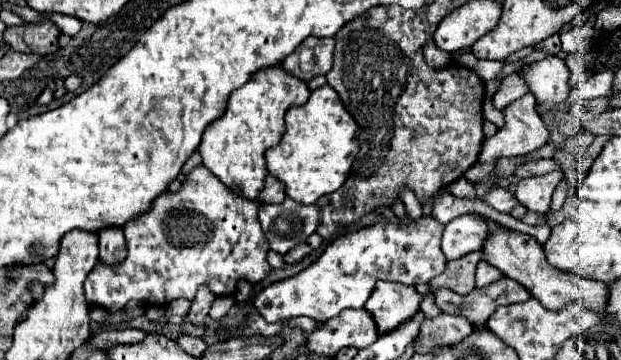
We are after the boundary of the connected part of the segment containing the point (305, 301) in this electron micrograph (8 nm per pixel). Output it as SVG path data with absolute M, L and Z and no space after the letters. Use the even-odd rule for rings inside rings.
M422 216L418 222L408 218L406 224L374 224L336 238L322 256L306 270L292 278L274 282L258 292L254 306L266 322L282 322L296 316L310 316L326 322L344 308L362 308L368 300L376 280L390 280L400 284L430 282L442 274L442 238L444 226L432 216Z

